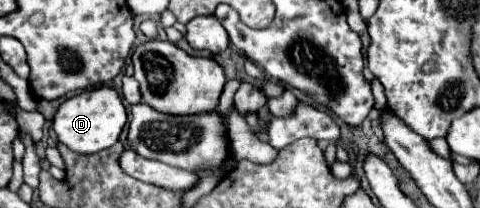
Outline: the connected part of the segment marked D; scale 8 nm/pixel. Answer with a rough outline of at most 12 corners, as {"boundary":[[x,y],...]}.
{"boundary":[[115,88],[67,98],[57,138],[77,154],[119,140],[127,112]]}

